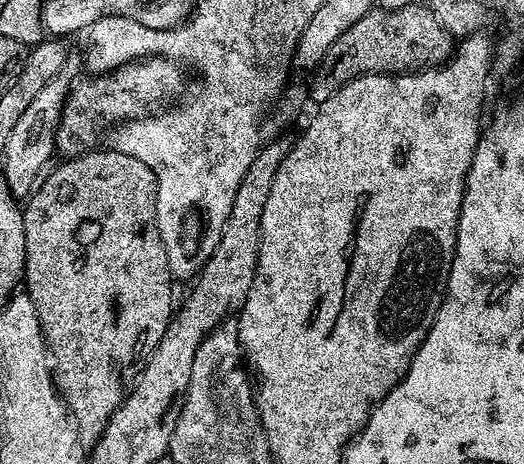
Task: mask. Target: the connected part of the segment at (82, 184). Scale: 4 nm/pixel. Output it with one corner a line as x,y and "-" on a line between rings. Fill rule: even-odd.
87,150
81,156
62,162
62,165
50,177
47,175
35,187
22,208
24,250
26,251
24,290
32,298
32,306
36,306
36,318
42,327
48,355
52,361
54,383
57,384
62,399
66,402
74,426
78,430
78,439
86,446
93,445
95,440
102,437
107,422
122,405
130,385
134,383
135,376
141,372
147,358
156,350
160,338
166,332
166,327
169,326
172,319
172,307
170,308
172,277
168,258
164,254
164,242
160,242
160,230
156,218
156,178
152,174
152,170
148,170
148,166
144,166
144,162
140,162
128,154
113,150
98,151

